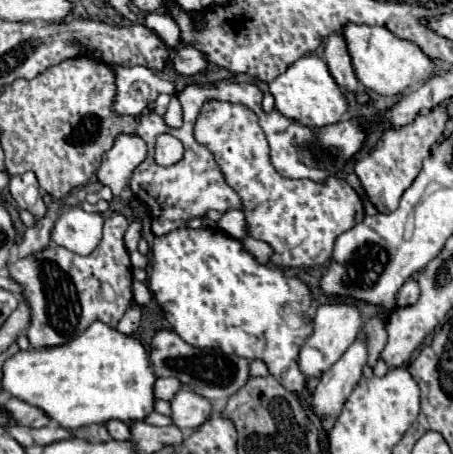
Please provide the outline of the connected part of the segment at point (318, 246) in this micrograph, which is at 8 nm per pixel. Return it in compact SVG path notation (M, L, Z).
M206 100L194 124L194 138L216 156L226 182L242 198L250 236L274 248L272 264L282 268L324 264L332 258L336 236L365 217L360 196L346 180L332 176L324 184L316 184L312 180L282 178L268 158L268 142L258 116L242 104Z

